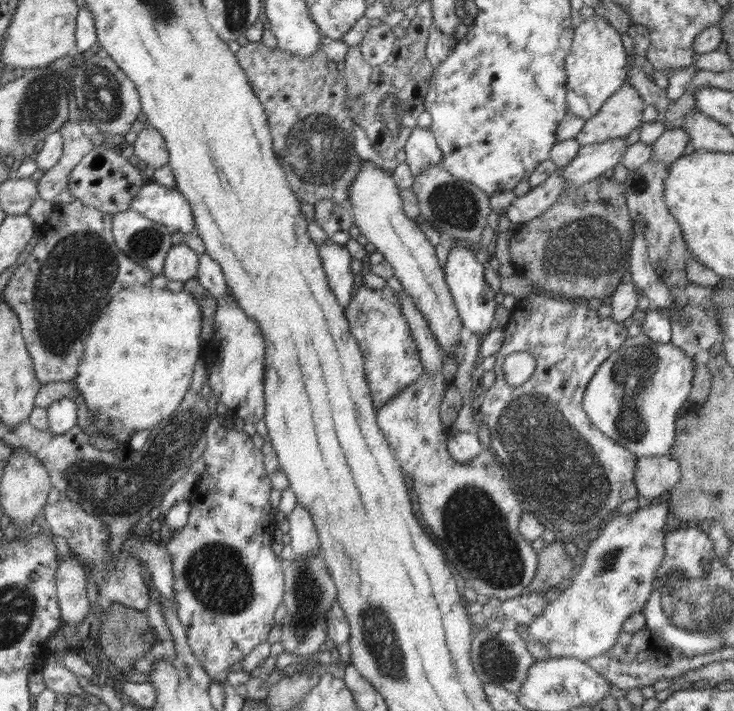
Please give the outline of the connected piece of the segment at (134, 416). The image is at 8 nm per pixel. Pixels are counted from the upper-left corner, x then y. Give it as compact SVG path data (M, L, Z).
M148 286L128 287L122 289L117 295L112 297L112 302L106 306L106 310L102 312L102 316L98 316L98 320L92 323L92 332L89 332L89 337L85 342L84 354L81 363L77 366L78 372L74 378L74 384L76 384L76 390L82 394L86 406L92 414L95 412L105 412L108 419L112 423L116 424L116 427L120 429L128 429L128 431L134 431L134 433L150 430L156 428L166 418L169 418L172 413L180 406L184 395L190 390L190 383L192 382L192 373L194 370L194 364L200 358L200 352L202 352L202 340L201 340L201 326L202 315L200 312L199 304L196 302L193 294L186 292L173 292L167 288L164 289L151 289Z

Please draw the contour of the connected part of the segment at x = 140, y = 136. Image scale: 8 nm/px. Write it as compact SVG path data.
M145 122L142 130L137 134L133 145L134 160L143 160L148 167L157 169L169 161L169 152L163 136L148 122Z

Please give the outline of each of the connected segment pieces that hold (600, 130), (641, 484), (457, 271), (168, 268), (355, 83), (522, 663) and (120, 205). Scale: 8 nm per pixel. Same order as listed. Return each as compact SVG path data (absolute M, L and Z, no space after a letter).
M626 82L584 123L575 139L586 146L628 136L643 123L645 107L642 97Z
M668 455L638 457L635 474L637 493L649 500L670 492L681 477L678 462Z
M457 242L457 245L450 249L443 271L463 326L473 333L484 336L484 333L490 331L490 324L494 322L494 312L497 308L494 301L496 292L484 278L484 265L476 260L475 254L468 250L467 245Z
M184 243L172 245L163 264L163 276L166 279L186 282L197 276L199 256Z
M359 45L351 46L343 61L345 67L341 73L346 82L347 92L350 97L359 99L370 86L373 68L364 60Z
M485 624L475 628L471 642L471 662L483 683L492 683L517 694L534 661L526 643L515 630L504 627L497 634L492 634Z
M104 146L93 149L69 172L67 189L88 206L93 206L103 213L115 215L130 209L132 199L144 186L144 176L136 167L134 160L129 160L113 149Z

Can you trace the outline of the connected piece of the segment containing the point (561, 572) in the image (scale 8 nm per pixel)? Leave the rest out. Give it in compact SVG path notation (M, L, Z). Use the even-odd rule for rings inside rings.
M554 540L538 552L536 576L527 591L545 594L574 575L574 562L564 551L564 543Z

